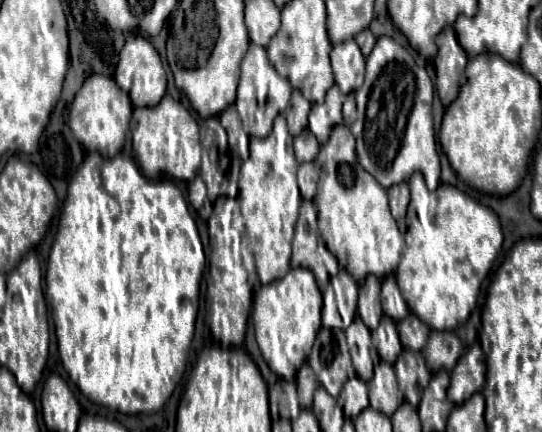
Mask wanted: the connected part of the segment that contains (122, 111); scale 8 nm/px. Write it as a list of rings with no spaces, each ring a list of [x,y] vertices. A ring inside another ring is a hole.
[[[91,75],[85,79],[83,87],[77,91],[73,99],[73,105],[69,109],[69,125],[75,139],[87,151],[99,151],[103,157],[115,157],[125,143],[131,111],[133,111],[133,105],[129,101],[129,95],[117,87],[113,77]]]

